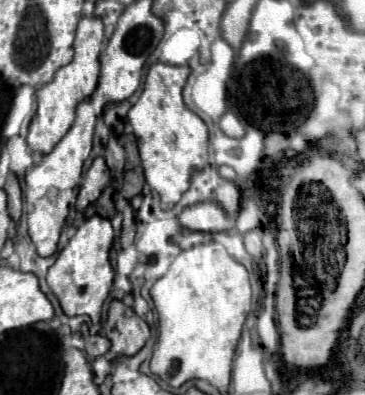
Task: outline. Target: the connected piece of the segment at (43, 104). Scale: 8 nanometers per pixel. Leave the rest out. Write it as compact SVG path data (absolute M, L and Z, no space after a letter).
M83 17L77 27L75 35L75 55L73 61L65 67L61 67L55 73L55 79L43 87L37 89L37 115L35 115L35 125L29 125L29 135L27 135L27 147L31 153L37 155L47 155L71 129L75 121L75 109L81 101L89 99L99 83L99 53L101 53L101 43L103 43L103 23L97 17Z

